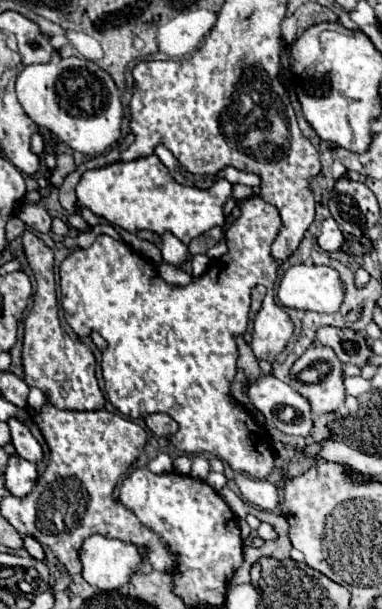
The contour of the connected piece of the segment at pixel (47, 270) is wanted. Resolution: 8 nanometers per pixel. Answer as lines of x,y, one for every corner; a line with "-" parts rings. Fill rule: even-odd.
26,231
22,239
24,239
24,253
38,281
34,305
24,321
24,349
22,349
22,363
24,363
24,373
26,373
24,379
30,387
42,389
48,401
56,405
58,409
78,409
78,411
102,409
104,395
98,387
98,379
94,373
96,361
94,361
90,347
78,339
70,339
60,327
56,283
54,283
54,251
32,231
-
58,369
66,371
64,385
58,385
54,381
54,373

